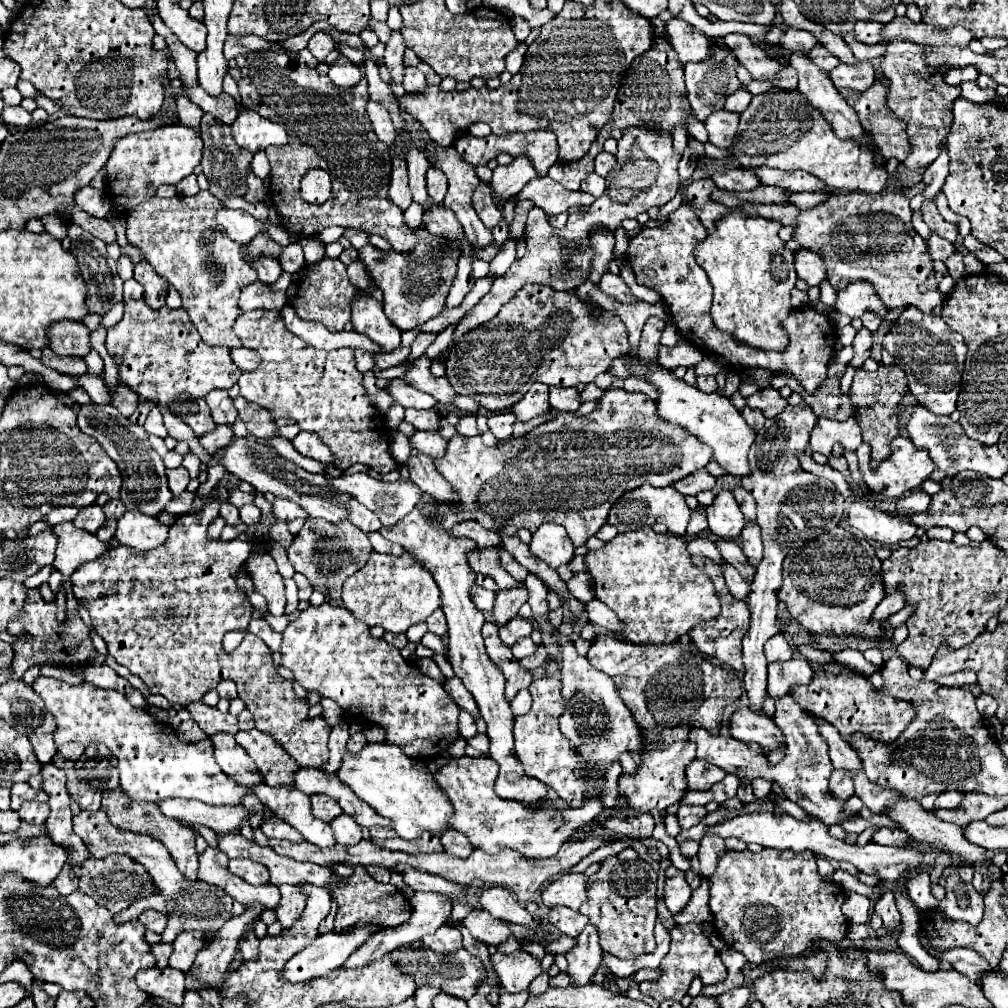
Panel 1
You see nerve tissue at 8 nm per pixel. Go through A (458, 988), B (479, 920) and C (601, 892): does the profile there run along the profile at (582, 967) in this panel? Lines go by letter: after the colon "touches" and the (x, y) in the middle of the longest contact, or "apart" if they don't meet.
A: apart
B: apart
C: touches (597, 935)

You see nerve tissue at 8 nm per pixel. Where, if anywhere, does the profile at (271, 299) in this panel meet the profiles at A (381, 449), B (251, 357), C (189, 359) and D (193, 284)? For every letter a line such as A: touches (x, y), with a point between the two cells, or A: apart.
A: touches (261, 308)
B: apart
C: apart
D: touches (240, 293)

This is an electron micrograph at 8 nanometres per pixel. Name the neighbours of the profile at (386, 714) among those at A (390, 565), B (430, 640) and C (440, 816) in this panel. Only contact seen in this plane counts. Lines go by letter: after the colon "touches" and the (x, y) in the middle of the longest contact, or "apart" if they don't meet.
A: touches (354, 615)
B: apart
C: touches (403, 751)

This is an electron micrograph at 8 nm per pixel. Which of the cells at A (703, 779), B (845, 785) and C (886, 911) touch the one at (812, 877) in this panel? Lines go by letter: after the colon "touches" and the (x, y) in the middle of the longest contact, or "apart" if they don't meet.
A: apart
B: apart
C: apart

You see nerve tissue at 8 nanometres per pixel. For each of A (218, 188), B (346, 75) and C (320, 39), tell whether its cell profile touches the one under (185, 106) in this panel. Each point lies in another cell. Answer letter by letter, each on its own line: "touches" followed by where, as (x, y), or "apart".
A: touches (200, 122)
B: apart
C: apart

